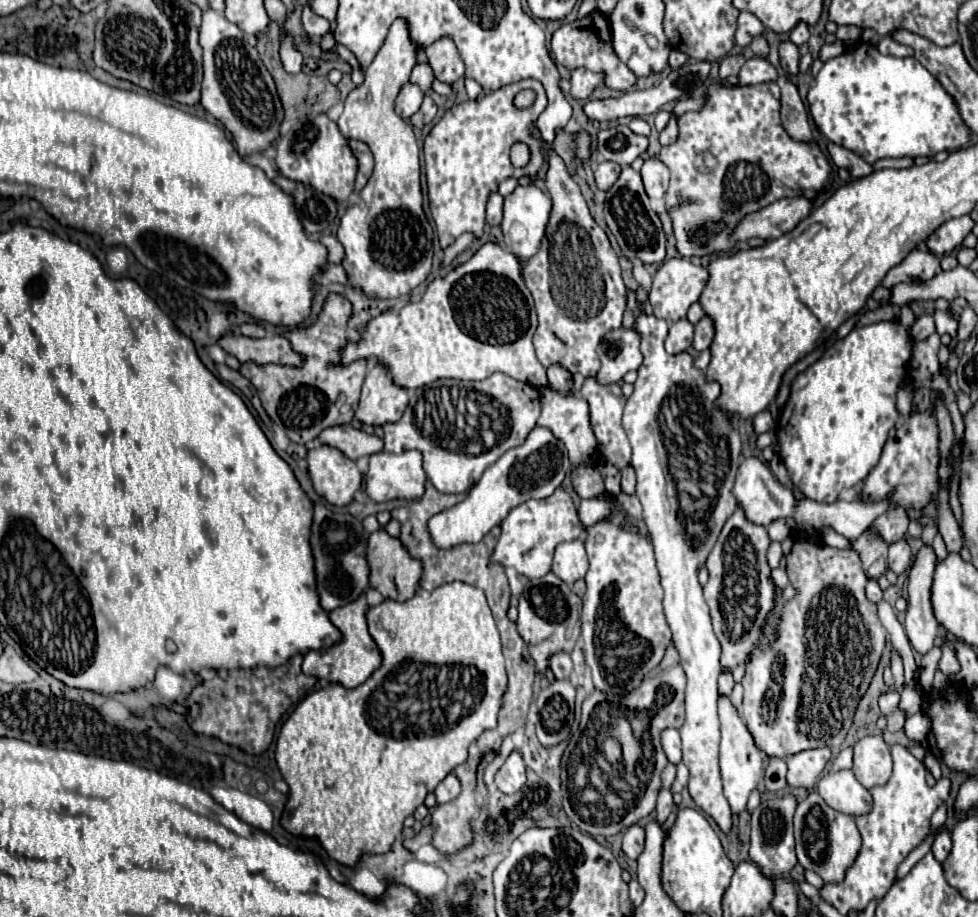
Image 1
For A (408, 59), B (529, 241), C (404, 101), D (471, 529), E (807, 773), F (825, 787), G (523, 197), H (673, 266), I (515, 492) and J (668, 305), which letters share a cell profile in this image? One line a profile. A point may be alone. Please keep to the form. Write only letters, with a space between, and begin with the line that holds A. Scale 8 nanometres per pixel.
A
B G
C
D I
E
F
H J

